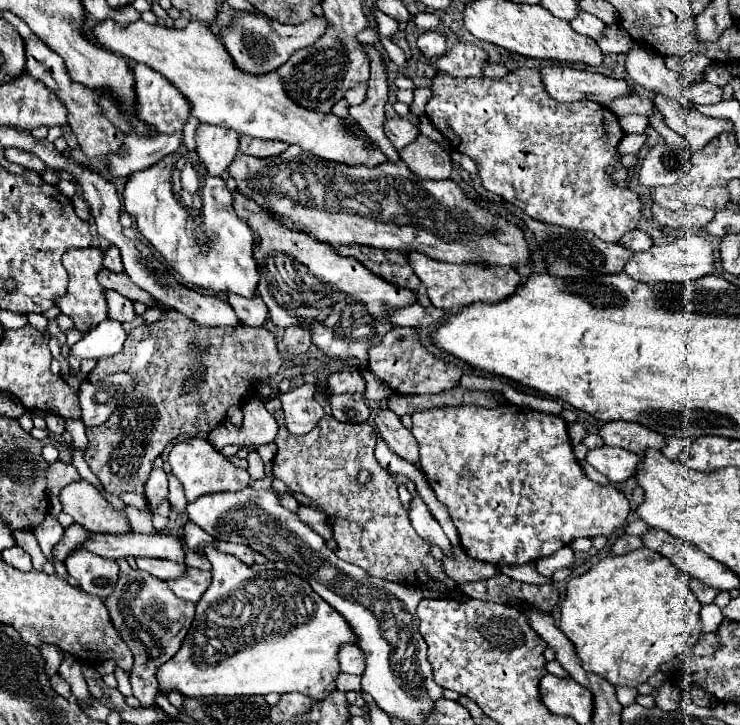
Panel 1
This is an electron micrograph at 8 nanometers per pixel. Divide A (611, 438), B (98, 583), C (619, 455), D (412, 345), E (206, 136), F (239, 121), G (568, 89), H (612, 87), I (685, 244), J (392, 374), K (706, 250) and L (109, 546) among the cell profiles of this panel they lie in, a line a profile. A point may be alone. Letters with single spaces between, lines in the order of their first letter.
A
B
C
D J
E
F
G H
I K
L

